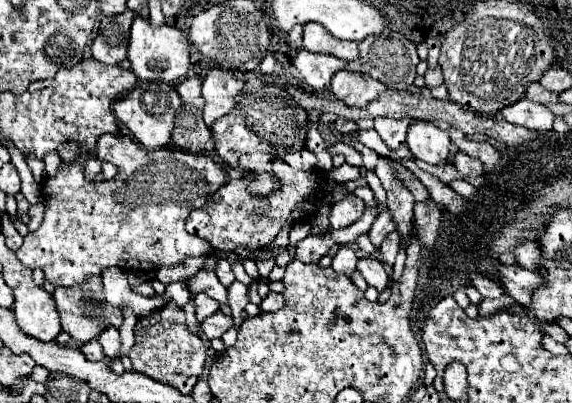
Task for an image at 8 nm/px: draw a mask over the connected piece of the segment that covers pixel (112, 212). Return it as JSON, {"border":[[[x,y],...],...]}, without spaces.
{"border":[[[103,134],[97,140],[93,154],[99,160],[115,164],[119,168],[117,176],[101,184],[87,182],[83,176],[87,152],[83,150],[73,162],[61,160],[57,174],[47,176],[45,182],[41,182],[41,202],[45,206],[45,214],[41,226],[35,232],[29,232],[23,240],[23,246],[19,248],[17,258],[21,260],[21,264],[29,268],[43,268],[45,278],[55,286],[75,286],[91,274],[101,276],[103,270],[109,266],[117,266],[127,272],[151,272],[161,266],[175,266],[181,264],[185,258],[207,256],[211,252],[207,240],[201,240],[199,236],[193,236],[185,230],[185,220],[191,210],[201,208],[201,204],[207,202],[207,194],[211,198],[225,182],[227,170],[221,164],[217,164],[211,156],[205,154],[189,154],[171,148],[143,150],[127,134]]]}

